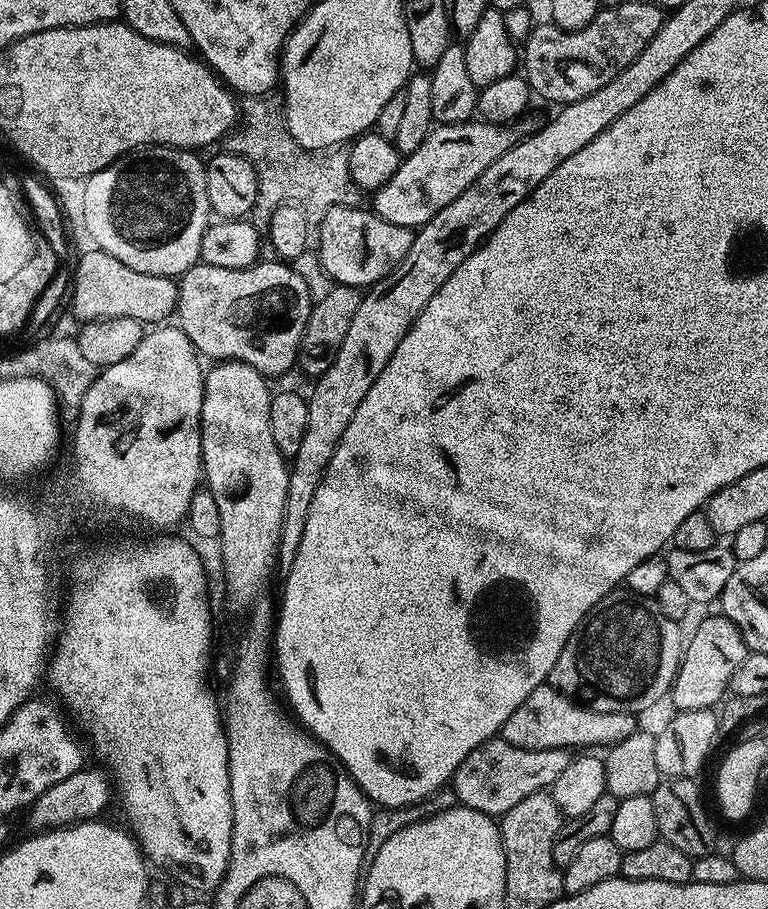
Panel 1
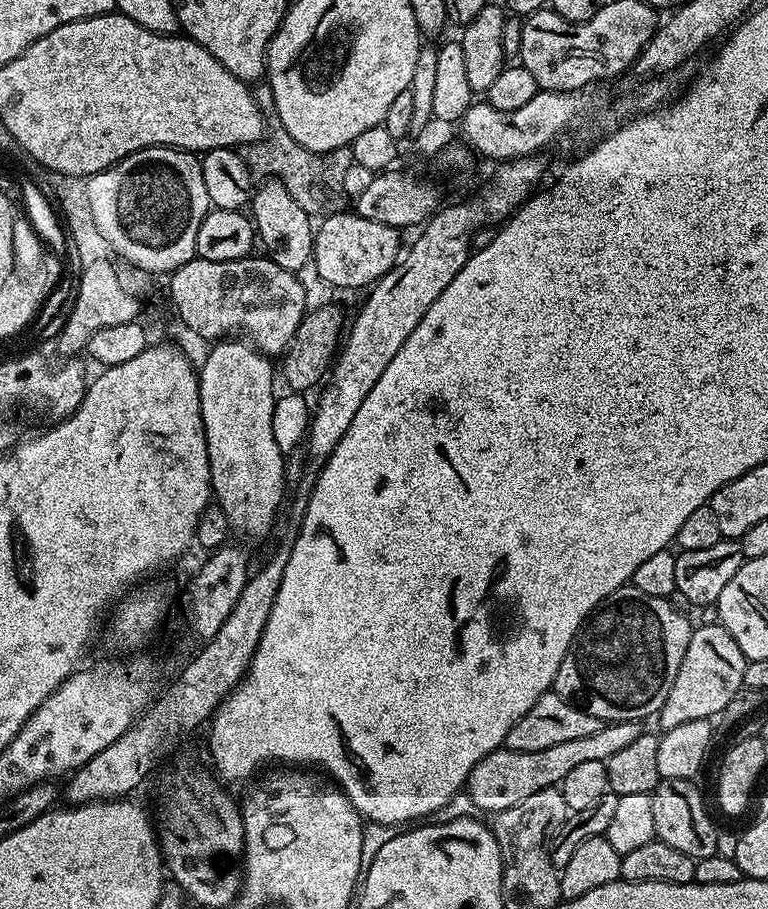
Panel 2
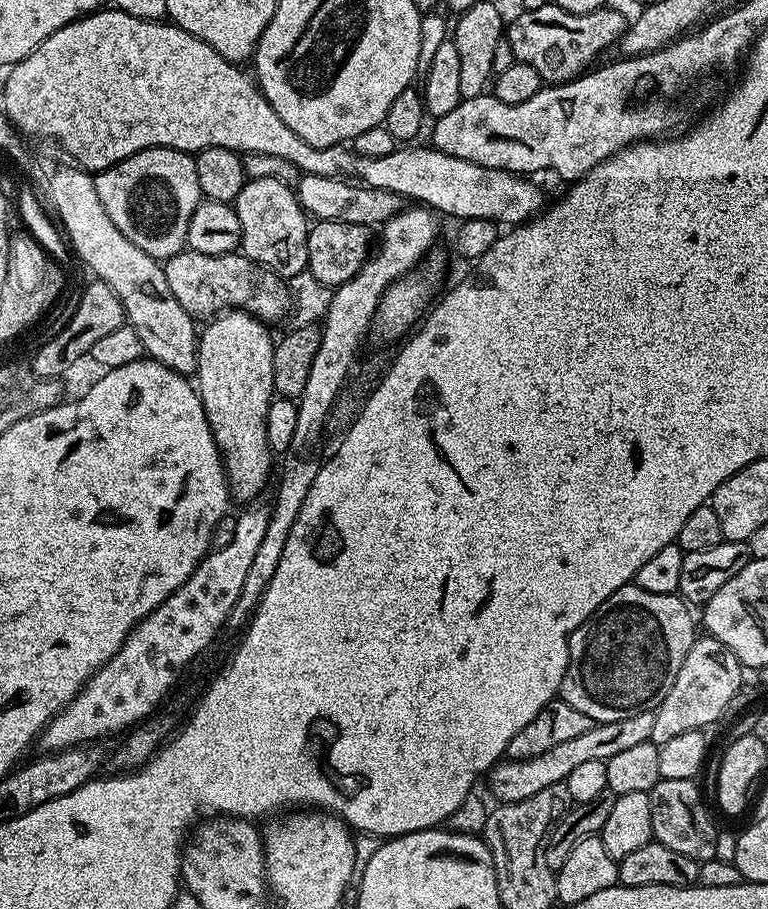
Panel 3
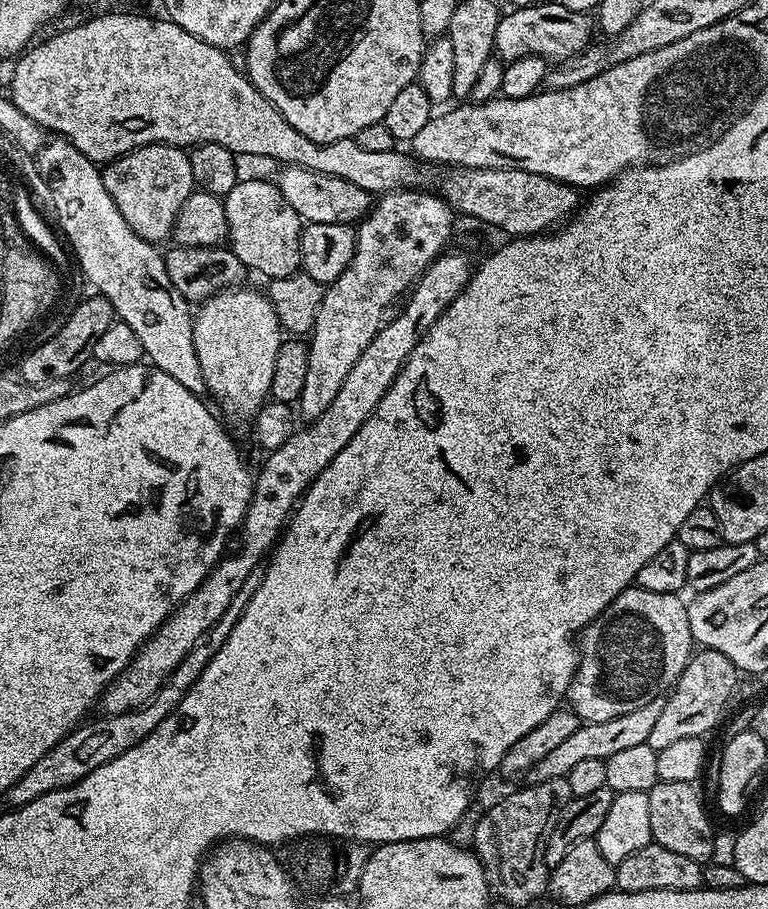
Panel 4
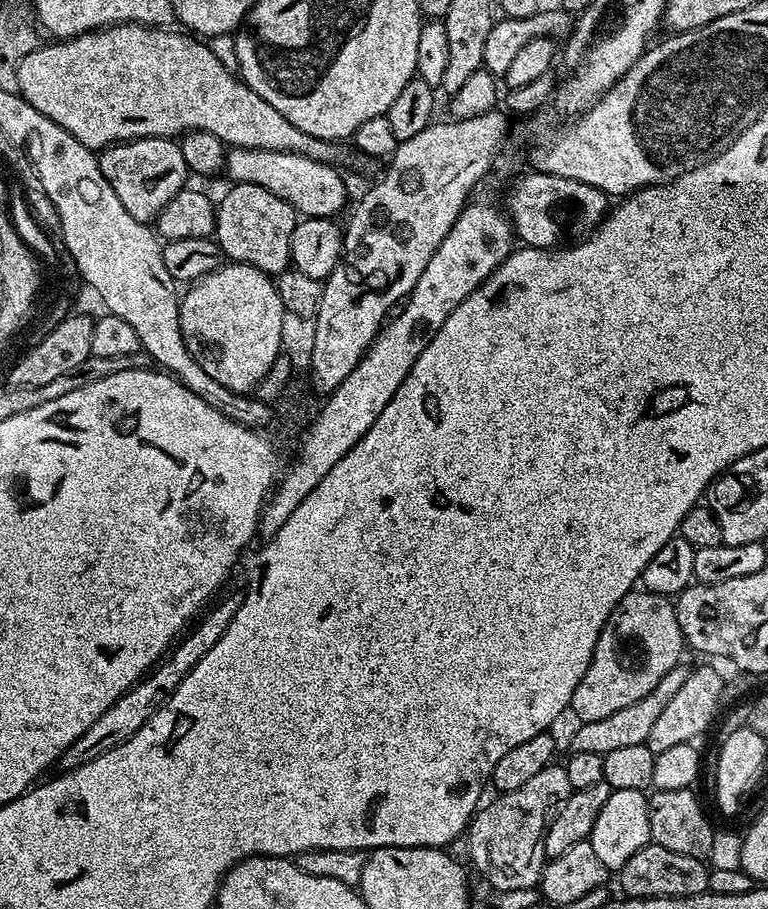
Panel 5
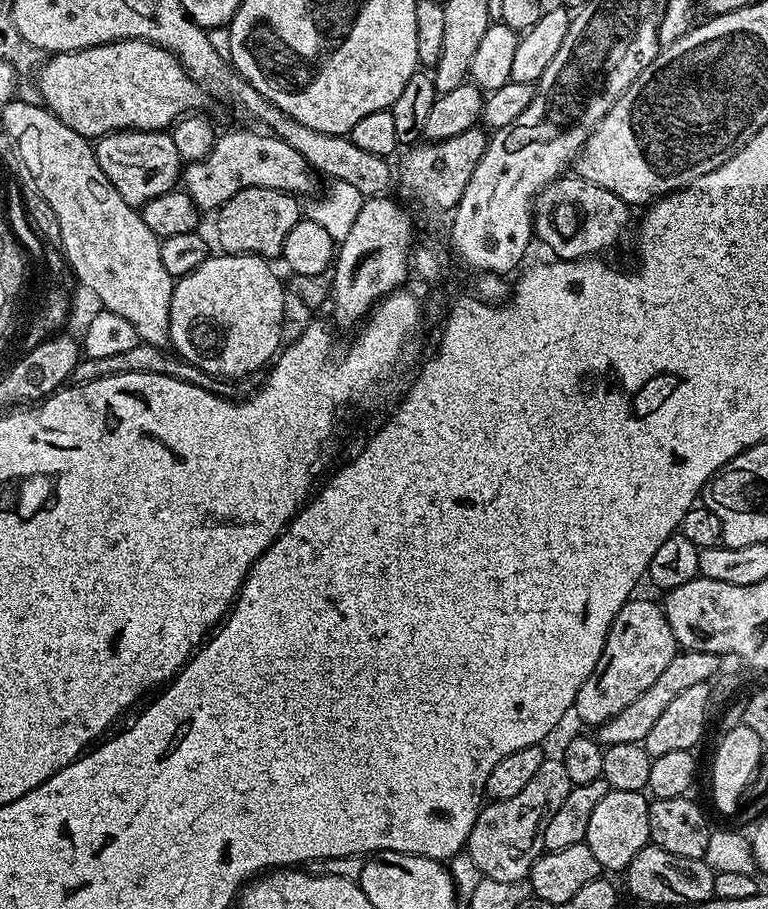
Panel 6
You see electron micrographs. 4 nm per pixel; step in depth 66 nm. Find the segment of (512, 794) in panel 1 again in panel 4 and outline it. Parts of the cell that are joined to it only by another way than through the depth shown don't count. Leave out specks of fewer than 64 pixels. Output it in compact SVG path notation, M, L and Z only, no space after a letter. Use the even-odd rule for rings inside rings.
M659 696L654 698L654 702L646 702L638 706L638 710L630 710L630 714L610 718L610 722L581 723L580 728L574 730L574 734L570 734L570 738L565 738L554 751L546 754L546 758L542 758L542 762L538 762L538 766L528 771L527 779L537 784L546 782L550 778L568 777L570 770L574 770L578 762L586 762L590 758L606 761L610 758L610 754L619 754L621 750L647 744L654 725L658 723L658 718L662 715L664 701L665 697Z

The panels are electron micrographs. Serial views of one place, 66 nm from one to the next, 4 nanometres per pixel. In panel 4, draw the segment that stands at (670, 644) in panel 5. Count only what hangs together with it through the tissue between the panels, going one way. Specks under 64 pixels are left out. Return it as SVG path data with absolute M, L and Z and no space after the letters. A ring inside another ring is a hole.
M630 586L602 610L602 614L592 621L578 636L578 659L576 673L572 685L568 687L566 697L571 711L581 721L610 722L610 718L619 718L622 714L630 714L630 710L638 710L646 702L654 702L654 698L664 696L676 683L680 672L691 658L694 641L690 634L690 618L688 605L677 595L654 594L654 590L646 590L639 586Z

